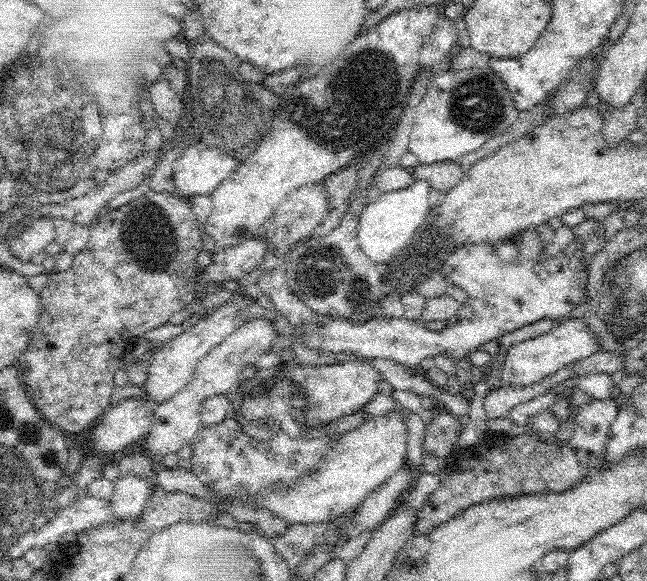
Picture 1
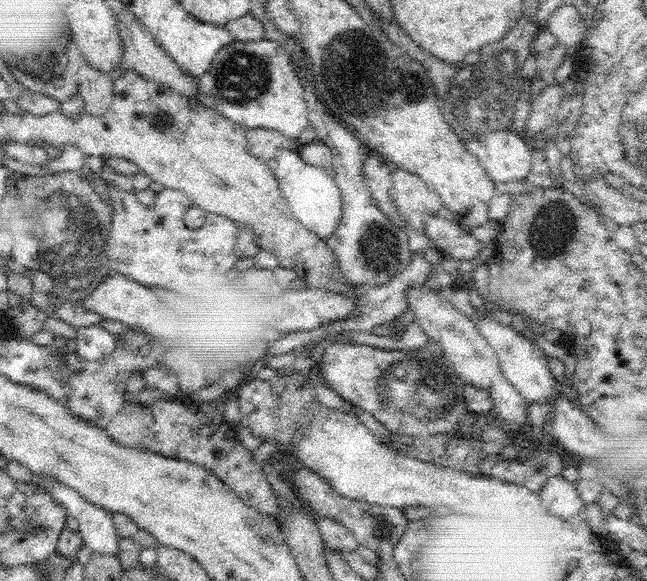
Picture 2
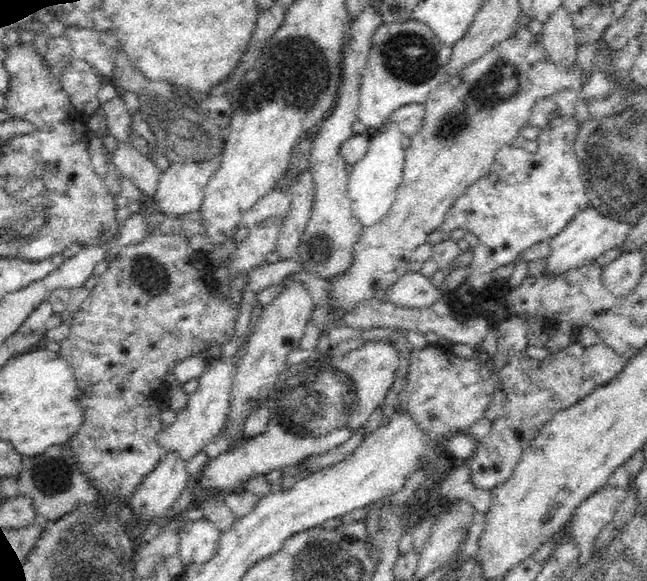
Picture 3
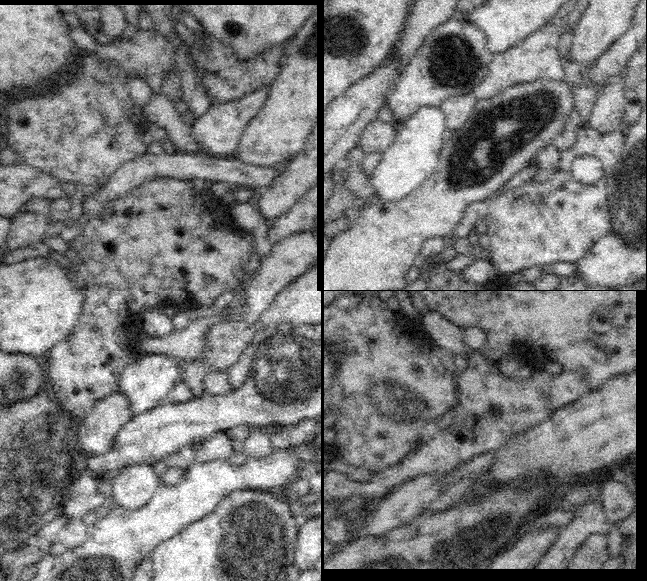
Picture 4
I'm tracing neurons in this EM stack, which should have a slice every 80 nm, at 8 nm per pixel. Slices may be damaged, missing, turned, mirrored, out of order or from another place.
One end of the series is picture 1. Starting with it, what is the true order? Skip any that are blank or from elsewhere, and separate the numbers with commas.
1, 2, 3, 4

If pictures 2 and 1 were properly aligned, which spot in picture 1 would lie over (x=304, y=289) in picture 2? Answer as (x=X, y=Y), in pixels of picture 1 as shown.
(x=393, y=314)

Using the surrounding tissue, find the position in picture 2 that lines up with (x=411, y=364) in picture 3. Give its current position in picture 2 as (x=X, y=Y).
(x=317, y=379)

